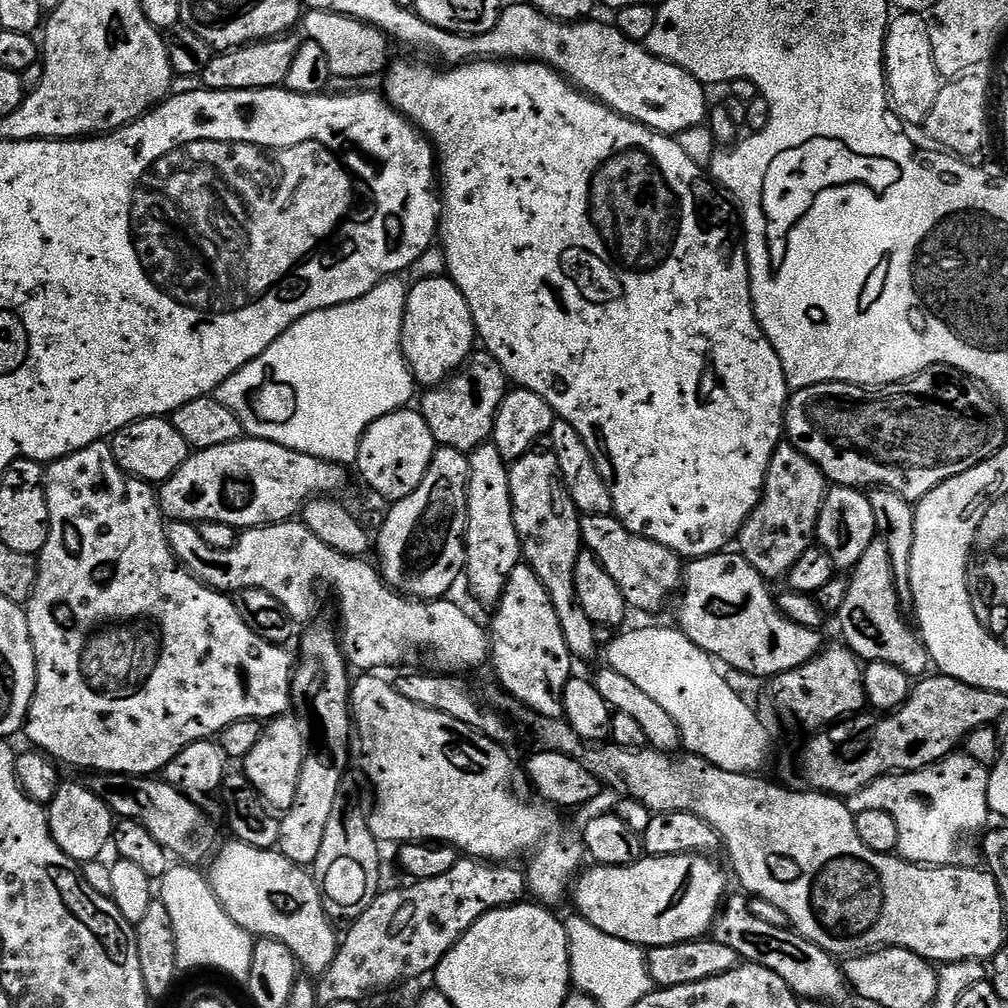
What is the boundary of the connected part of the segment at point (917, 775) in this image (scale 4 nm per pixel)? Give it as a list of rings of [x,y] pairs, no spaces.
[[[953,754],[917,772],[883,776],[847,797],[846,803],[854,814],[862,810],[886,810],[898,822],[896,852],[901,860],[929,868],[975,868],[978,864],[975,854],[960,852],[960,843],[964,836],[988,824],[988,773],[989,769],[974,757]]]

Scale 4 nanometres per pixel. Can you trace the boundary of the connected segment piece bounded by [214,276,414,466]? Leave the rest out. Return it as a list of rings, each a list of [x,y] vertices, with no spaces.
[[[390,276],[354,302],[306,314],[262,355],[226,378],[214,393],[216,399],[240,419],[253,440],[269,440],[332,464],[355,465],[365,430],[378,418],[411,405],[414,381],[400,345],[409,285],[402,281],[400,276]]]

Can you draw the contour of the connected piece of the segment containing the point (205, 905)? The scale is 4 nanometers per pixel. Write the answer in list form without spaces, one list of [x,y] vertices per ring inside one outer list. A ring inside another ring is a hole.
[[[172,866],[158,884],[158,898],[170,910],[178,950],[178,969],[217,968],[240,982],[250,974],[253,937],[243,932],[226,914],[212,892],[205,873],[196,866]]]

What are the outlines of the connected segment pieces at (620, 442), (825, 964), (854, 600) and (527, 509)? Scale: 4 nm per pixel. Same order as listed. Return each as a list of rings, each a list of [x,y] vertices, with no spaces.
[[[489,58],[448,66],[443,70],[445,72],[439,72],[436,68],[419,68],[416,64],[396,64],[394,66],[392,64],[387,69],[386,75],[388,74],[388,77],[384,80],[382,92],[388,103],[396,111],[402,113],[409,122],[415,124],[434,145],[434,151],[438,157],[438,195],[441,202],[438,244],[443,248],[444,257],[448,263],[446,273],[448,279],[453,280],[458,286],[458,290],[462,290],[462,294],[470,306],[479,343],[500,363],[504,375],[515,387],[525,388],[538,394],[538,398],[545,400],[559,419],[570,422],[570,426],[574,426],[574,430],[578,430],[582,442],[586,442],[586,450],[590,450],[590,454],[598,466],[598,474],[602,474],[602,478],[608,484],[612,499],[612,511],[616,519],[624,523],[626,530],[630,530],[635,536],[650,538],[654,542],[666,546],[681,558],[712,556],[715,552],[725,551],[731,545],[728,543],[731,540],[733,543],[739,537],[746,518],[750,518],[750,514],[758,506],[760,495],[764,492],[764,479],[766,470],[770,466],[770,458],[776,447],[782,443],[782,437],[785,435],[784,407],[788,404],[790,395],[786,374],[782,370],[782,362],[778,362],[778,354],[774,350],[774,346],[770,346],[770,342],[764,336],[762,326],[756,320],[756,311],[752,305],[752,287],[748,277],[748,252],[744,248],[742,239],[742,220],[733,201],[725,198],[709,183],[705,173],[698,166],[694,166],[694,162],[690,162],[690,158],[686,158],[686,153],[683,152],[682,146],[678,146],[675,138],[665,136],[662,132],[655,132],[654,129],[647,128],[644,124],[627,120],[622,114],[610,110],[599,100],[594,100],[591,96],[586,96],[583,92],[573,88],[553,68],[547,68],[544,64],[535,62],[509,62],[508,60]]]
[[[743,895],[740,896],[733,900],[731,897],[723,911],[717,915],[714,925],[715,940],[731,946],[739,954],[741,961],[761,964],[766,966],[766,970],[774,970],[774,974],[778,974],[778,978],[782,978],[782,982],[786,982],[786,986],[790,986],[797,997],[819,1002],[820,999],[840,1000],[844,995],[849,995],[850,989],[841,965],[831,954],[799,936],[791,927],[779,928],[778,925],[755,916],[748,909],[749,901]]]
[[[878,538],[872,540],[866,554],[862,554],[855,568],[851,569],[846,602],[842,602],[838,620],[840,632],[844,635],[843,643],[861,661],[873,664],[886,662],[890,666],[898,666],[898,670],[913,678],[923,677],[929,671],[928,651],[924,649],[909,617],[900,608],[898,592],[894,590],[894,570],[890,566],[886,542]]]
[[[537,446],[532,451],[522,454],[522,458],[511,461],[508,481],[512,517],[520,539],[523,563],[527,564],[530,570],[534,570],[534,574],[538,574],[538,582],[546,586],[546,594],[550,594],[550,602],[554,602],[554,614],[558,614],[558,626],[562,626],[562,638],[566,638],[570,654],[577,661],[592,660],[598,652],[598,645],[594,642],[594,624],[590,622],[590,618],[586,618],[586,610],[582,610],[582,602],[578,602],[578,594],[574,590],[574,566],[582,551],[581,513],[576,511],[570,494],[564,489],[564,480],[558,470],[558,458],[554,458],[554,454],[547,447]]]

